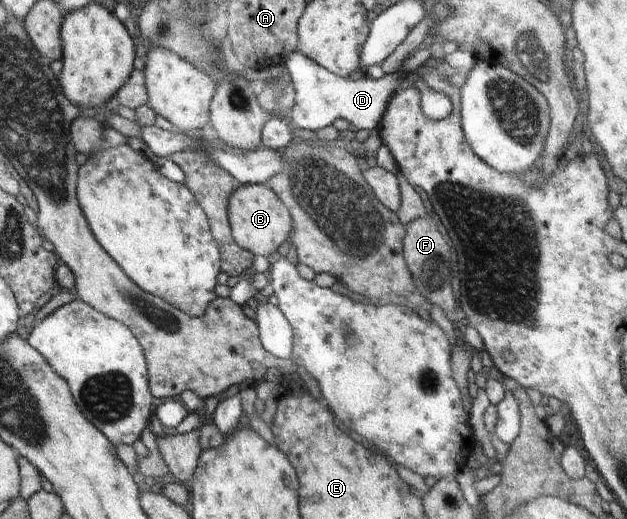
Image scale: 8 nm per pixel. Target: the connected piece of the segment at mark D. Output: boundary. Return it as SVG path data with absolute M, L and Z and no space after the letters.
M456 50L444 58L437 54L434 55L415 71L398 70L396 73L385 75L379 80L372 79L367 75L361 77L361 79L349 79L327 71L325 67L321 67L313 59L303 55L301 51L293 51L285 63L285 66L289 69L296 94L295 105L291 109L291 116L289 116L289 121L292 124L290 129L304 129L317 133L319 129L331 127L336 119L343 118L358 130L366 129L371 132L377 128L379 121L381 121L381 115L385 113L389 101L399 91L407 89L409 85L417 85L419 89L423 87L424 83L421 81L423 75L421 73L425 73L427 69L433 69L437 65L442 66L444 63L444 66L449 70L466 74L477 63L477 60L478 56L475 53Z

